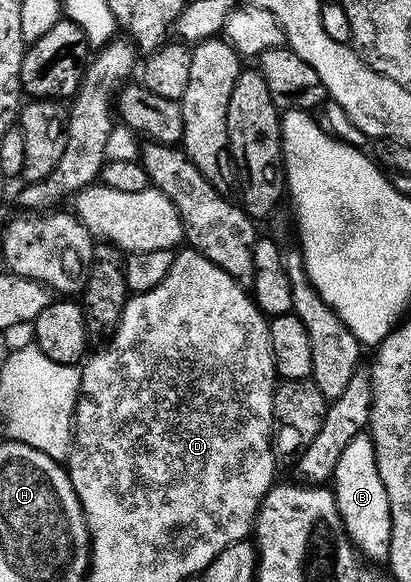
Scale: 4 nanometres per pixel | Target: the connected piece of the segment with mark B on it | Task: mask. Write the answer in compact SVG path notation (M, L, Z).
M366 431L359 432L357 438L353 438L353 442L349 442L349 446L345 446L341 459L337 461L337 470L333 477L333 491L337 510L343 519L343 530L354 544L356 552L367 562L375 562L371 560L386 561L391 541L389 494L385 494L385 482L381 482L381 474L377 474L377 454L370 435Z

